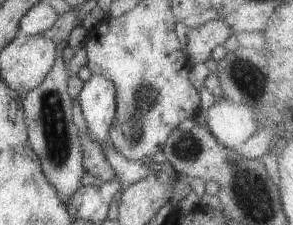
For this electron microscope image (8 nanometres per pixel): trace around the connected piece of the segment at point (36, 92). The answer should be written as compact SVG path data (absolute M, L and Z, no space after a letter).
M68 38L57 44L56 62L53 69L35 89L23 97L28 142L40 161L43 175L56 189L59 199L65 205L81 187L81 180L86 172L81 133L74 125L73 100L67 91L69 71L63 59L63 51L68 45Z

